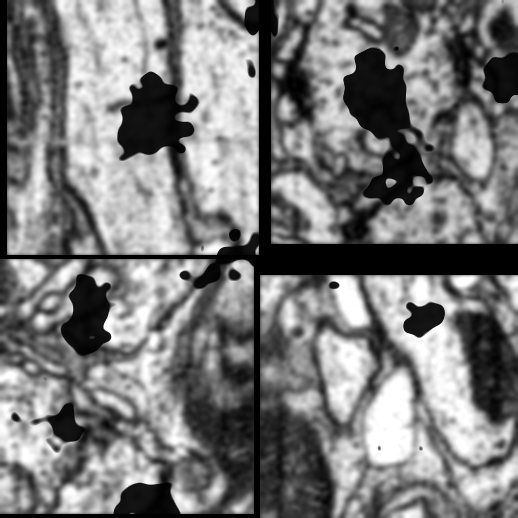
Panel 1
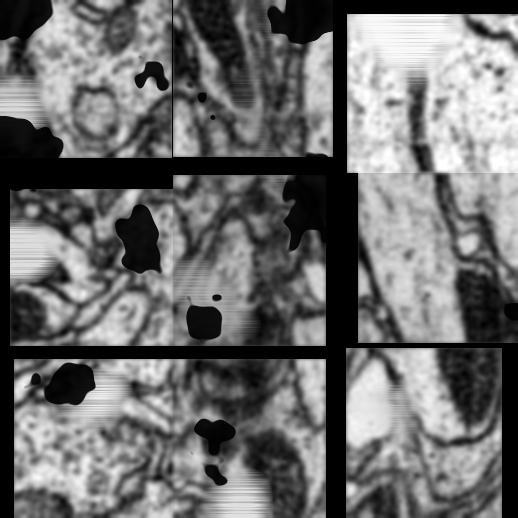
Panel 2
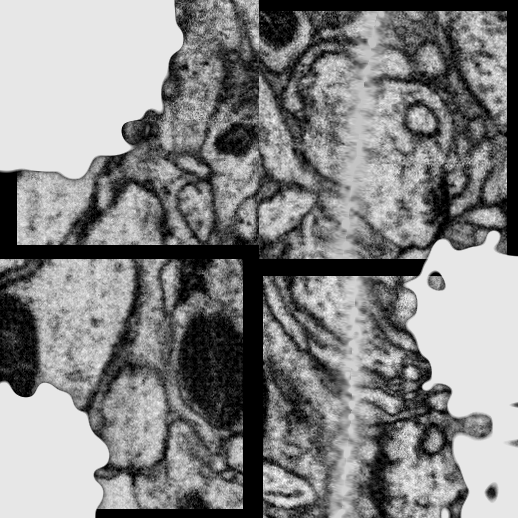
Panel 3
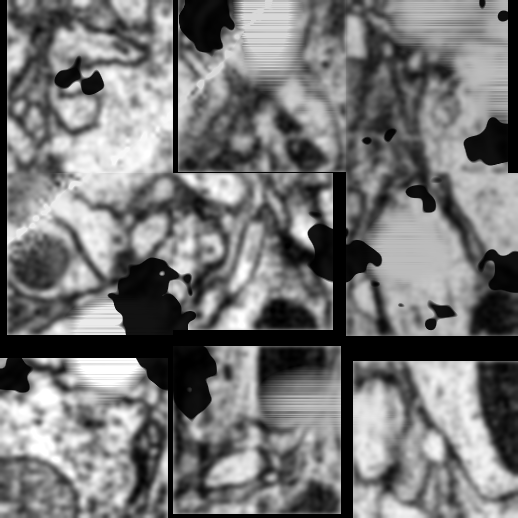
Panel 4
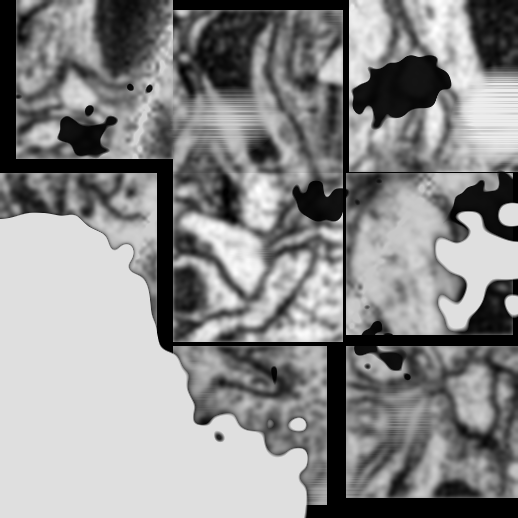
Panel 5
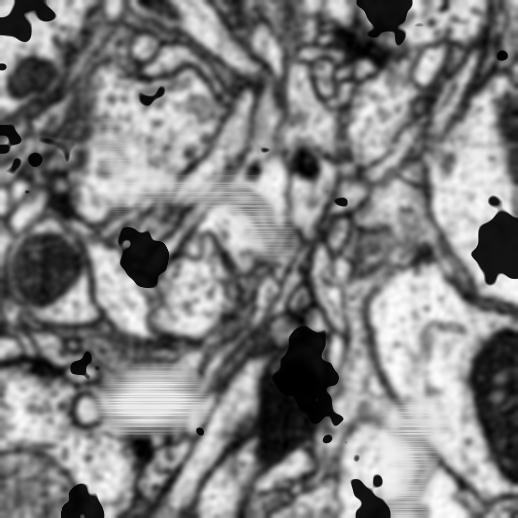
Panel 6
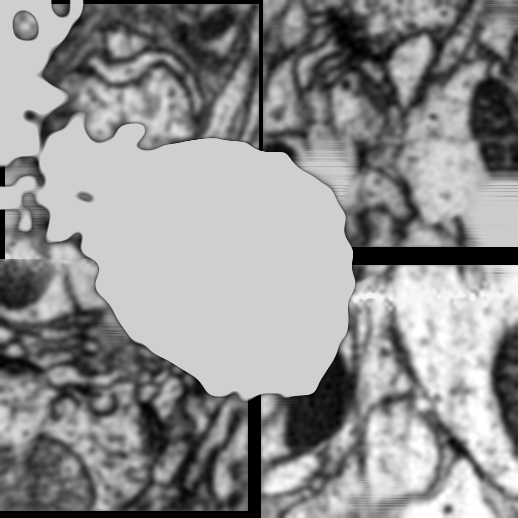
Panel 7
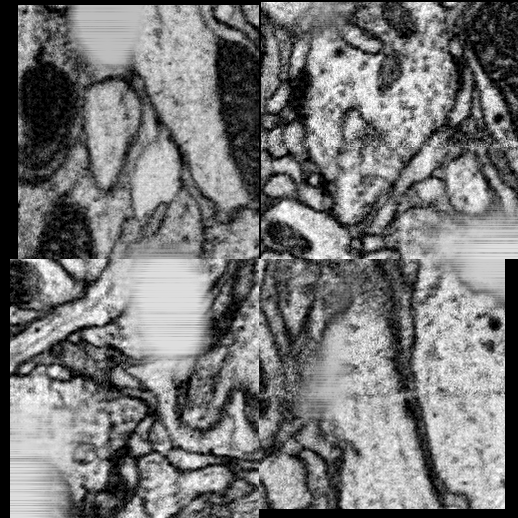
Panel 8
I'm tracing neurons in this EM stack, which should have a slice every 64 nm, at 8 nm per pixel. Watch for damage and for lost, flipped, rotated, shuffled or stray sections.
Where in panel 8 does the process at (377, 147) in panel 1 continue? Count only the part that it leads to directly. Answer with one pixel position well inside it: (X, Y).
(353, 124)

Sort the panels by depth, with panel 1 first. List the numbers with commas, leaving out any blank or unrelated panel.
1, 2, 8, 5, 4, 3, 7, 6

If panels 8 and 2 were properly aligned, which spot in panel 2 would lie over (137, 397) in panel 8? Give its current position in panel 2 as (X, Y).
(149, 427)

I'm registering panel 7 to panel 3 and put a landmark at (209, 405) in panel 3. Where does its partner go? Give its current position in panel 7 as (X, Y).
(319, 423)

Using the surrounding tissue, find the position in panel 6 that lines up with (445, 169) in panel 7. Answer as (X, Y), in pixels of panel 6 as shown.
(466, 174)

